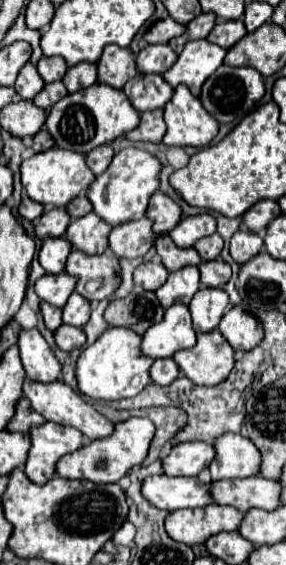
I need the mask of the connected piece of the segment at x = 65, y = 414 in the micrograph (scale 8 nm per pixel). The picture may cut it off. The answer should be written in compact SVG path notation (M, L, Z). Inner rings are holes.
M60 380L54 382L54 384L40 384L40 382L24 384L24 396L32 402L32 408L36 412L40 412L46 420L62 424L62 426L78 428L88 440L106 438L106 436L110 436L114 432L114 422L110 422L106 416L102 416L94 406L86 404L80 394L76 394L68 384L64 384Z

